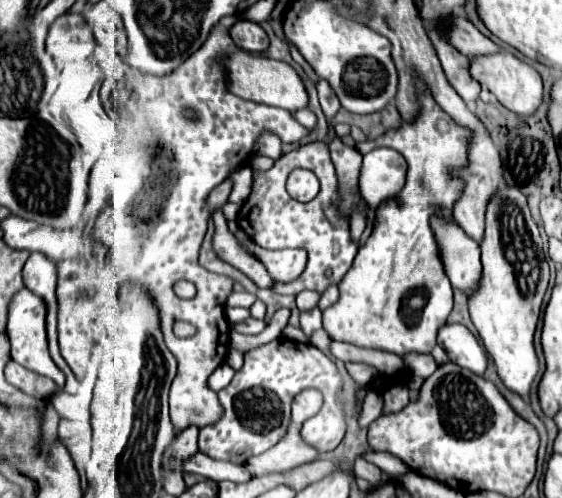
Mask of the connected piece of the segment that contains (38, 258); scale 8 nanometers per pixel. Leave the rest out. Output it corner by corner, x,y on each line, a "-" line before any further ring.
31,253
23,267
23,281
26,288
45,301
49,353
57,363
57,367
65,373
65,391
77,393
79,381
71,371
71,367
67,365
67,361
61,357
59,343
57,343
57,267
55,263
47,259
43,253

